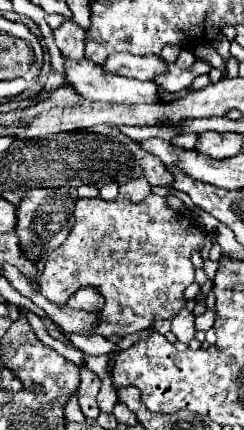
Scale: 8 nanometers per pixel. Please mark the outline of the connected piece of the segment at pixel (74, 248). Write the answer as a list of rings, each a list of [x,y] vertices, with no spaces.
[[[120,194],[110,202],[102,198],[84,198],[76,202],[74,218],[76,224],[70,236],[50,254],[40,276],[40,290],[50,302],[66,304],[66,292],[80,290],[84,286],[98,286],[98,292],[106,298],[98,328],[98,334],[102,336],[126,336],[144,328],[152,328],[154,322],[172,318],[184,306],[182,292],[194,282],[194,266],[190,256],[194,250],[202,250],[206,244],[206,232],[196,228],[192,218],[176,214],[166,206],[166,200],[156,194],[148,196],[140,204],[132,204]]]

